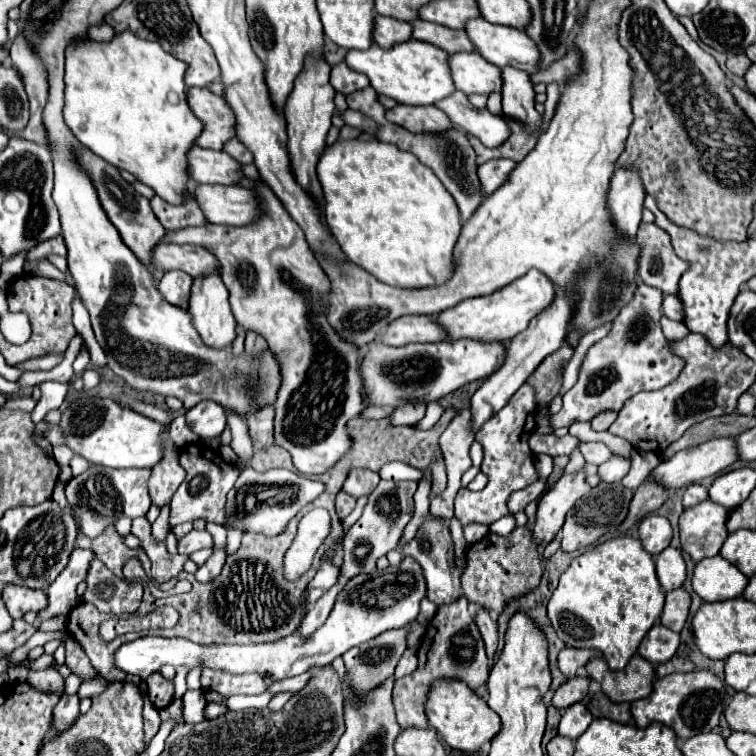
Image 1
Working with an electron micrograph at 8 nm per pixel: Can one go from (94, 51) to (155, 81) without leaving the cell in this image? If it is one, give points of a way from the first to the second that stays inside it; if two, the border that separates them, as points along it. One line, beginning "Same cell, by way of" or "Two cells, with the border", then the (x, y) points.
Same cell, by way of (114, 79), (156, 79)

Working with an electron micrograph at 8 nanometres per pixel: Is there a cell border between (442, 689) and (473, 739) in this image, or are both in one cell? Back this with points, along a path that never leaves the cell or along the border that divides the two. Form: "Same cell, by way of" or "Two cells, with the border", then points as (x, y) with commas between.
Same cell, by way of (457, 704), (467, 733), (472, 739)

